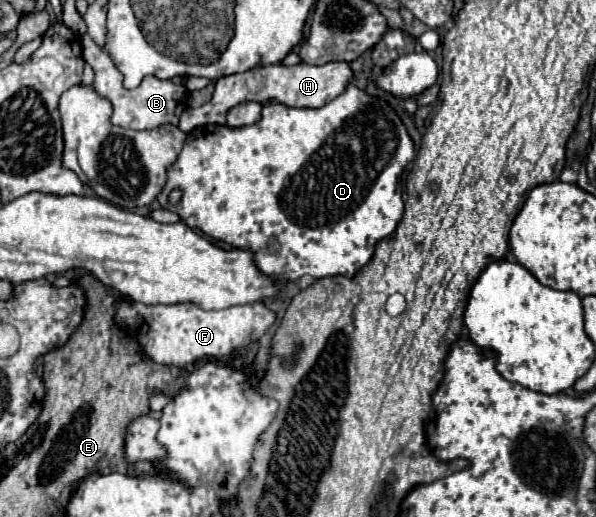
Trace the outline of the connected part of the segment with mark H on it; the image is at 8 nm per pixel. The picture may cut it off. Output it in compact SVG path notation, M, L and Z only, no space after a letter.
M330 61L326 65L308 65L308 63L298 63L292 67L286 67L282 63L276 65L260 65L254 69L248 69L244 73L234 73L234 75L226 75L220 77L216 81L216 89L212 99L198 107L198 109L186 109L180 117L180 129L184 133L190 133L194 127L200 125L208 125L208 123L218 123L224 125L226 123L226 113L230 107L242 103L242 101L258 101L258 103L266 103L270 99L278 99L286 105L294 105L294 107L322 107L326 103L330 103L334 97L338 97L352 81L352 67L346 61Z

